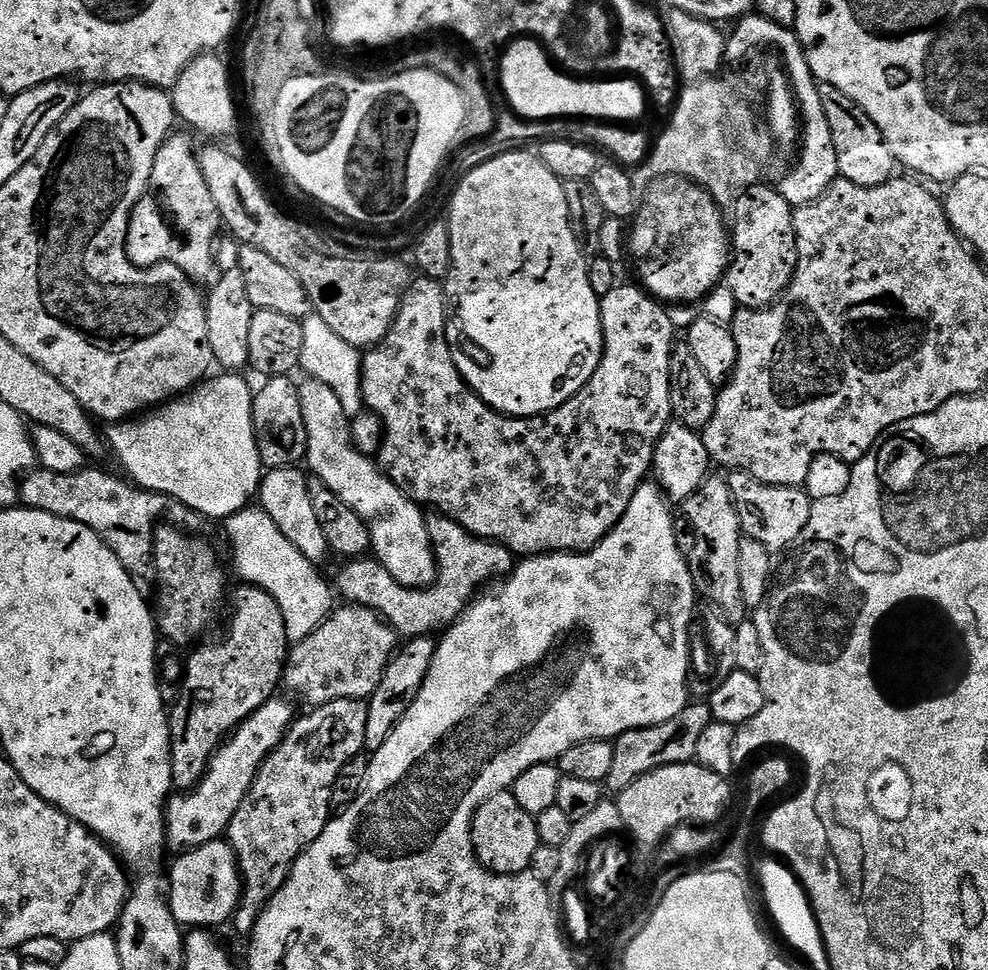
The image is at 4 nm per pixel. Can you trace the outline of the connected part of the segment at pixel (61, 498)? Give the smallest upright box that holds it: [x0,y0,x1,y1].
[19,466,206,582]

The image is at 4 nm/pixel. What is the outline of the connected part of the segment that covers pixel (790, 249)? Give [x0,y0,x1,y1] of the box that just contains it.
[726,182,798,310]

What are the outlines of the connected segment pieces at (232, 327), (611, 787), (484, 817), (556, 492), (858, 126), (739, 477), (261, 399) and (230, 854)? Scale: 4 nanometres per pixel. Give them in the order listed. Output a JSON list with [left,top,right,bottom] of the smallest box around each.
[[204,239,257,374],[606,702,713,794],[472,790,542,876],[360,276,678,558],[820,84,898,188],[726,471,814,553],[252,376,308,469],[166,838,242,930]]

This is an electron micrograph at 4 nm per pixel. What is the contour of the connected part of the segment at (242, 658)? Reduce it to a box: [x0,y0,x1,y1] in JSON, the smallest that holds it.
[168,586,290,793]

